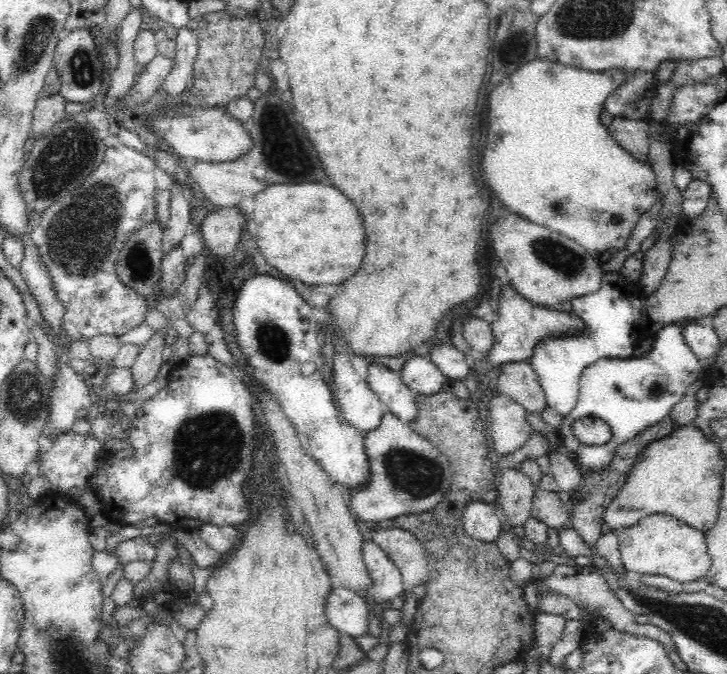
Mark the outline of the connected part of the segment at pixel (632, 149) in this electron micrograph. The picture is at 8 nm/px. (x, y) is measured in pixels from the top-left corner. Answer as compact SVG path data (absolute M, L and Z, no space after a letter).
M614 117L610 134L618 140L618 144L626 149L632 156L638 156L642 163L647 164L649 153L649 134L645 122L640 119L625 119Z

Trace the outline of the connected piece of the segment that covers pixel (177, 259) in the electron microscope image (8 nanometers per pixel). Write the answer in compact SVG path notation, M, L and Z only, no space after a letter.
M176 246L162 256L161 260L161 279L157 284L157 292L161 296L170 296L177 294L179 286L186 278L185 258L182 253L182 247Z

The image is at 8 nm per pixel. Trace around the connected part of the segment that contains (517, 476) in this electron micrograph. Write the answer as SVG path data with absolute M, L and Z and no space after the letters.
M516 468L497 476L496 504L509 529L523 525L530 518L535 488L530 478Z

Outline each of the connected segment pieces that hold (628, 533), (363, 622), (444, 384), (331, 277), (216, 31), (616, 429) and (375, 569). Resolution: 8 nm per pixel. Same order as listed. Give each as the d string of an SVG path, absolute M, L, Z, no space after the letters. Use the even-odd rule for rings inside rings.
M651 514L640 519L633 527L612 532L618 540L623 567L630 574L657 574L683 583L705 578L711 567L705 533L672 515Z
M333 587L326 598L326 619L339 632L356 637L368 630L368 606L359 594L342 588Z
M412 356L410 360L406 360L399 374L402 382L415 395L434 395L451 385L449 378L445 377L441 370L424 356Z
M308 182L308 184L272 184L263 188L255 198L252 222L256 224L257 250L266 262L283 275L307 285L340 284L360 268L364 256L364 228L354 204L336 188Z
M226 10L209 12L200 18L198 53L193 65L191 94L205 107L224 107L232 99L246 96L254 87L255 72L261 61L264 35L261 22L252 17L228 15Z
M677 323L665 324L655 329L653 334L656 342L653 344L652 349L641 357L632 358L610 358L608 360L597 360L593 365L590 365L584 371L582 371L579 380L579 396L577 399L576 407L562 419L562 425L557 429L558 437L563 441L566 448L572 452L572 455L577 455L582 467L588 467L593 472L602 472L602 470L608 470L608 464L614 460L612 456L616 453L616 448L628 440L634 440L640 432L644 432L646 428L662 422L666 416L670 415L674 406L678 404L678 401L682 400L684 391L693 382L699 379L702 363L699 358L690 351L690 347L686 345L684 341L684 335L682 335L682 326L678 326ZM656 376L662 376L666 378L666 382L660 384L658 388L656 384L652 384L651 381ZM591 417L600 418L604 420L608 427L610 427L610 433L612 434L611 440L604 445L589 446L583 444L580 440L576 439L573 434L573 423L580 418Z
M366 541L362 558L366 571L372 579L368 598L379 602L388 602L404 593L402 575L398 567L388 558L384 550L373 541Z

